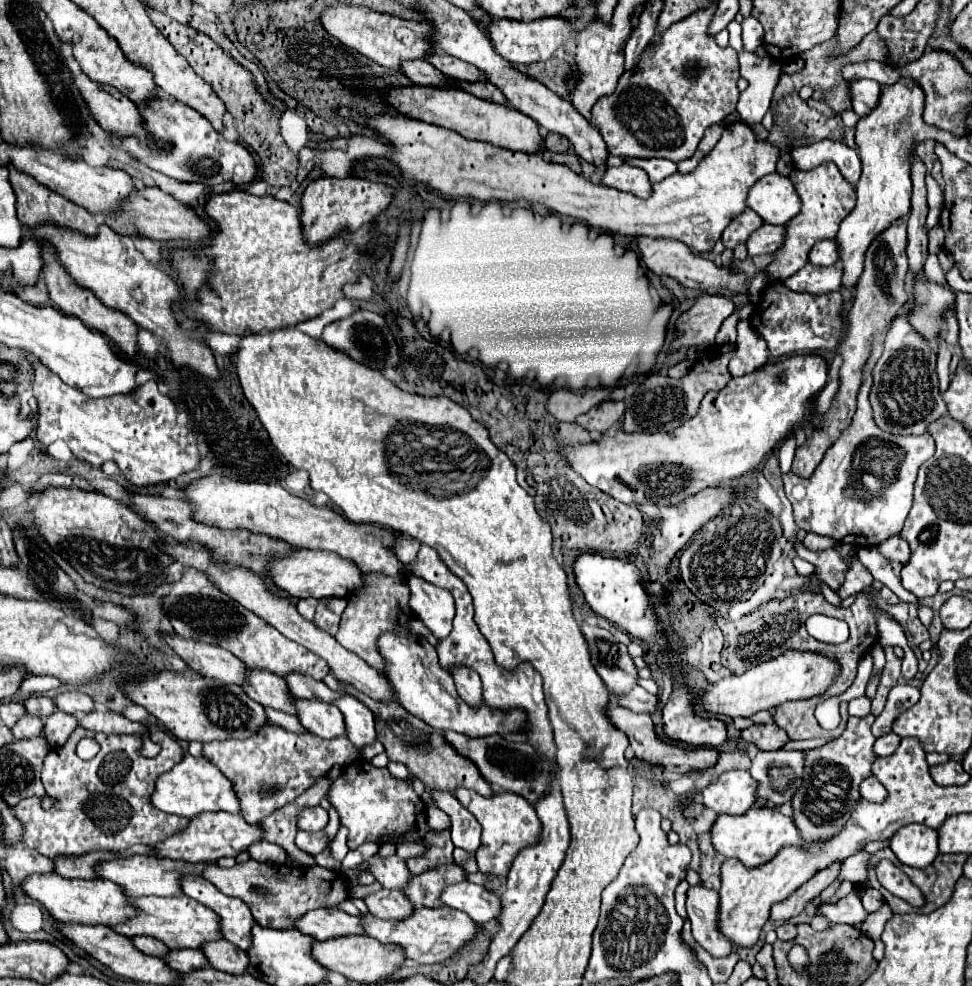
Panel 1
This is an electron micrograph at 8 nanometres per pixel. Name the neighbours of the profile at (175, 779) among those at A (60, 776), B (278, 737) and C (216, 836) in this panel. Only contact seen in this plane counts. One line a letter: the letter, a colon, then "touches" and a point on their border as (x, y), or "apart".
A: touches (154, 787)
B: touches (227, 779)
C: touches (213, 811)

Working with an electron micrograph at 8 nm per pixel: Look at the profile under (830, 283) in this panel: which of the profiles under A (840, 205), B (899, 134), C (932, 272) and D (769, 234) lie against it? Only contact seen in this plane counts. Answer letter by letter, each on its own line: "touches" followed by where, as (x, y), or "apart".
A: touches (795, 272)
B: touches (840, 274)
C: apart
D: apart

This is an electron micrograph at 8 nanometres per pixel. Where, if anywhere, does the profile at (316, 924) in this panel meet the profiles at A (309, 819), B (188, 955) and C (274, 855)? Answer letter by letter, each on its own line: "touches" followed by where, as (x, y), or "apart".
A: apart
B: apart
C: apart

